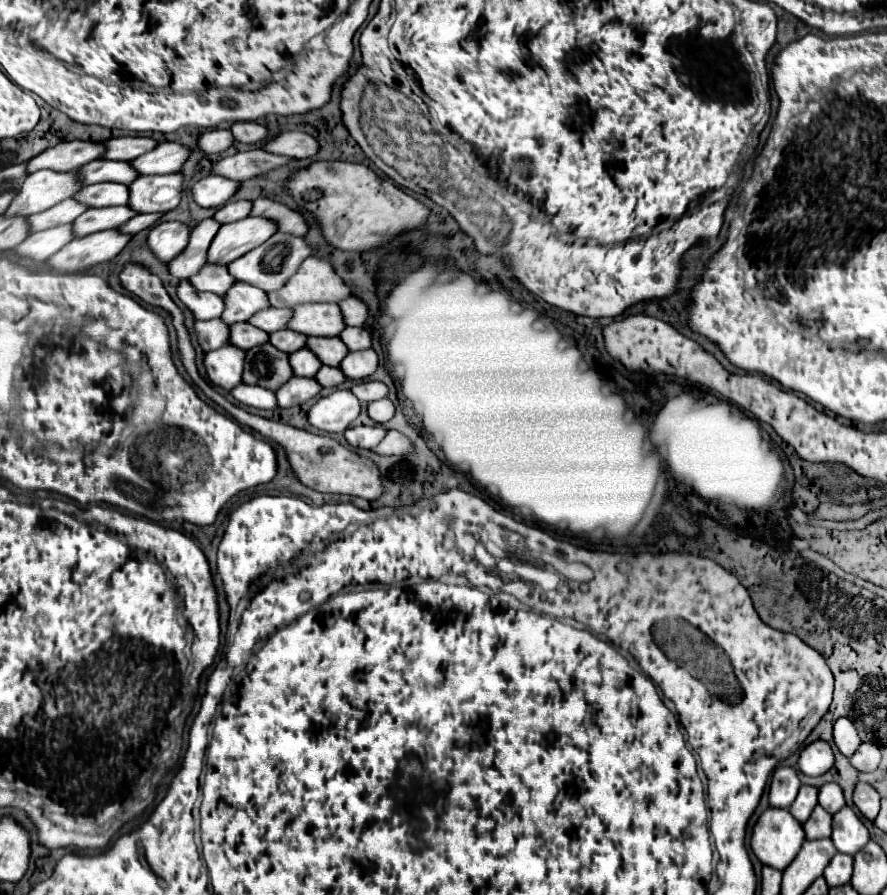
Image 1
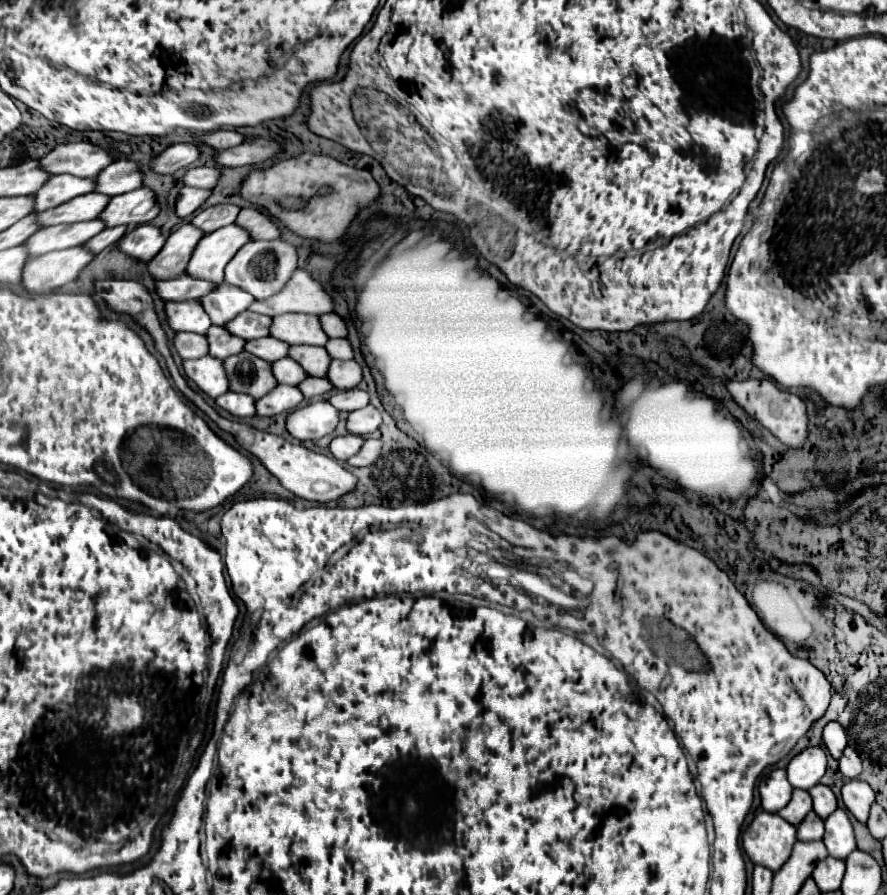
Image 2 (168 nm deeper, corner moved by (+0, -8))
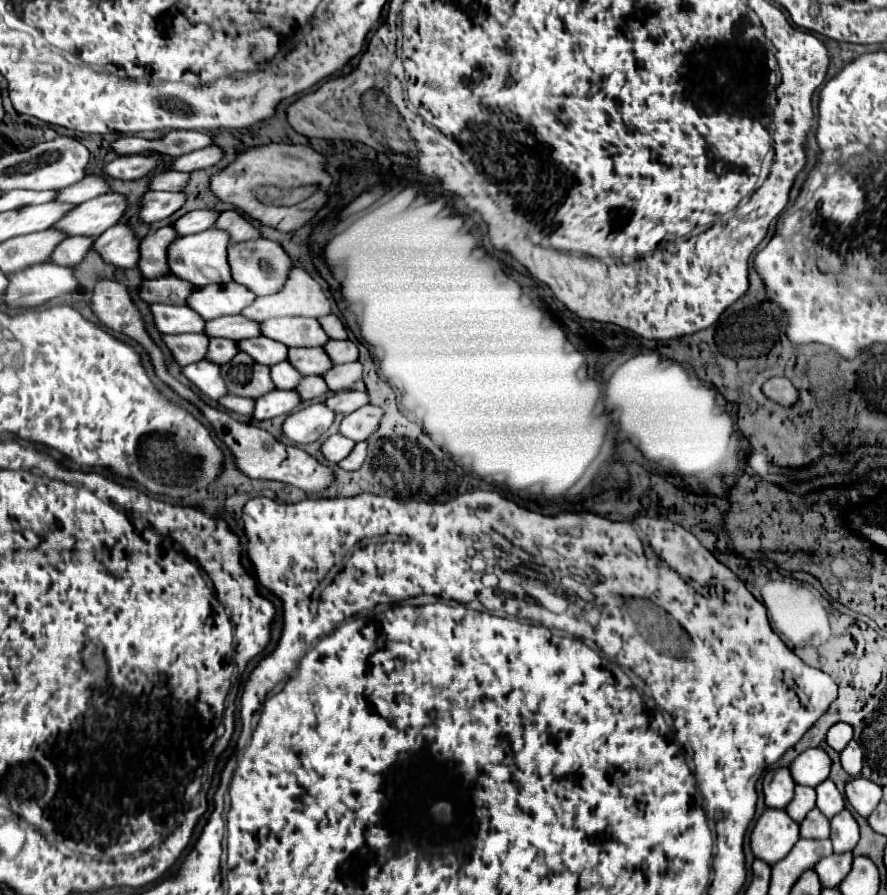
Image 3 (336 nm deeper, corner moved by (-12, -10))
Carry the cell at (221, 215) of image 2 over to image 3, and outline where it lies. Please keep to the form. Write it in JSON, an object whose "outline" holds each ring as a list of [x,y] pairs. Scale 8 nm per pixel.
{"outline":[[[196,210],[196,212],[188,212],[184,216],[180,216],[172,228],[176,230],[178,236],[186,236],[186,234],[196,234],[202,230],[208,230],[214,226],[216,218],[220,212],[214,210]]]}

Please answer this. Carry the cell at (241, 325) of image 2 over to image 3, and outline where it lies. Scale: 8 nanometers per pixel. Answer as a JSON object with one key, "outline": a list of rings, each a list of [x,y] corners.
{"outline":[[[240,314],[236,316],[222,316],[222,318],[214,318],[206,322],[206,330],[208,338],[228,338],[228,340],[246,340],[246,338],[254,338],[260,336],[260,328],[258,322],[248,320]]]}

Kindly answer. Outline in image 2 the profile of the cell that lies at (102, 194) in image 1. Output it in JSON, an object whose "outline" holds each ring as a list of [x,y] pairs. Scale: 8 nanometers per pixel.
{"outline":[[[90,192],[86,196],[76,196],[74,200],[68,200],[66,204],[60,204],[52,210],[40,212],[38,220],[44,226],[96,220],[96,218],[100,218],[102,208],[106,208],[108,202],[110,202],[110,196],[100,194],[100,192]]]}

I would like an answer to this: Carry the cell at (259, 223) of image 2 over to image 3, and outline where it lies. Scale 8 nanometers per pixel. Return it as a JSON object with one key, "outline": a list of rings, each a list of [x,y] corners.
{"outline":[[[236,210],[222,212],[222,214],[218,216],[218,222],[214,222],[214,226],[216,226],[218,230],[228,232],[230,242],[244,242],[244,240],[260,238],[258,228],[254,228],[254,226],[250,224],[250,220],[244,218],[244,216],[242,216],[240,212],[236,212]]]}

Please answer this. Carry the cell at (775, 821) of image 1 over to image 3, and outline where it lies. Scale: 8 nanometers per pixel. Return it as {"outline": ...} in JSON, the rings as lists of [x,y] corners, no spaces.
{"outline":[[[766,808],[752,828],[750,848],[756,858],[772,866],[790,852],[790,848],[798,842],[798,838],[800,828],[786,814],[786,810]]]}

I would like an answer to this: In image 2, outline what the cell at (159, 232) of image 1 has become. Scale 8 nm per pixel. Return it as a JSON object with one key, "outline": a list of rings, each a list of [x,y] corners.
{"outline":[[[144,224],[144,226],[130,230],[118,242],[122,252],[126,252],[128,256],[138,258],[142,262],[152,260],[162,250],[162,244],[166,244],[166,236],[162,234],[162,230],[158,226],[152,226],[152,224]]]}

